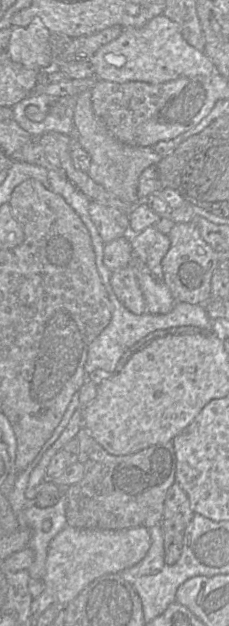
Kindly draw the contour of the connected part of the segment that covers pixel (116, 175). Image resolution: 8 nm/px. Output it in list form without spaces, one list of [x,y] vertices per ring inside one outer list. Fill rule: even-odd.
[[[84,91],[78,95],[73,116],[76,141],[91,156],[88,174],[96,183],[122,201],[137,204],[139,177],[145,168],[156,165],[161,156],[152,147],[131,146],[118,141],[94,113],[91,96],[92,91]]]

